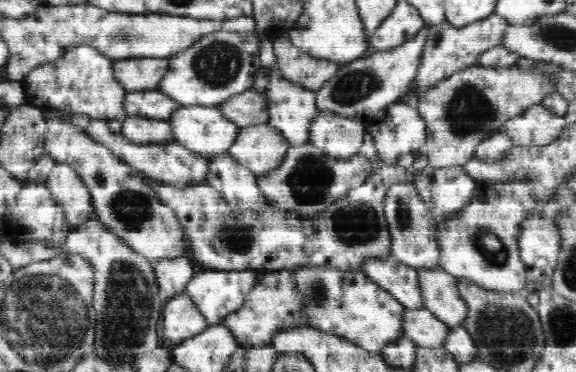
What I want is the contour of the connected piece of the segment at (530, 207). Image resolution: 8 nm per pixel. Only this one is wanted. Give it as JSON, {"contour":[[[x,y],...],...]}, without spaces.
{"contour":[[[487,182],[478,184],[475,197],[454,219],[438,222],[438,267],[481,288],[502,293],[522,293],[530,283],[529,270],[520,258],[518,239],[522,223],[538,208],[528,183]]]}

